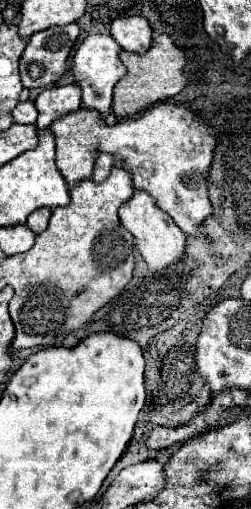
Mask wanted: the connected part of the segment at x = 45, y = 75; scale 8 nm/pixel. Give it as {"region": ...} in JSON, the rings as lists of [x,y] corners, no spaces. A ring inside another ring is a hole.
{"region":[[[75,23],[71,25],[63,25],[63,27],[51,27],[39,33],[33,33],[27,41],[27,47],[19,59],[19,67],[21,67],[21,79],[23,79],[23,87],[27,89],[43,89],[53,85],[57,79],[61,79],[61,75],[67,71],[67,57],[73,49],[73,43],[79,37],[79,27]]]}

